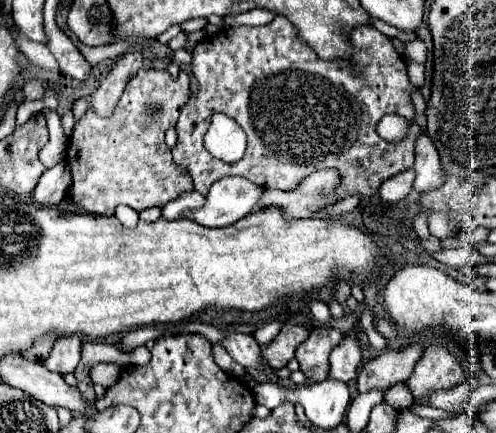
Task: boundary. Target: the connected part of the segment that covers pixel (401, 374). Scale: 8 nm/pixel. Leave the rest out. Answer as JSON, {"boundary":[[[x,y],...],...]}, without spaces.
{"boundary":[[[420,342],[408,344],[400,350],[384,350],[360,368],[358,390],[366,392],[370,388],[388,388],[392,384],[406,382],[422,354],[424,346]]]}

